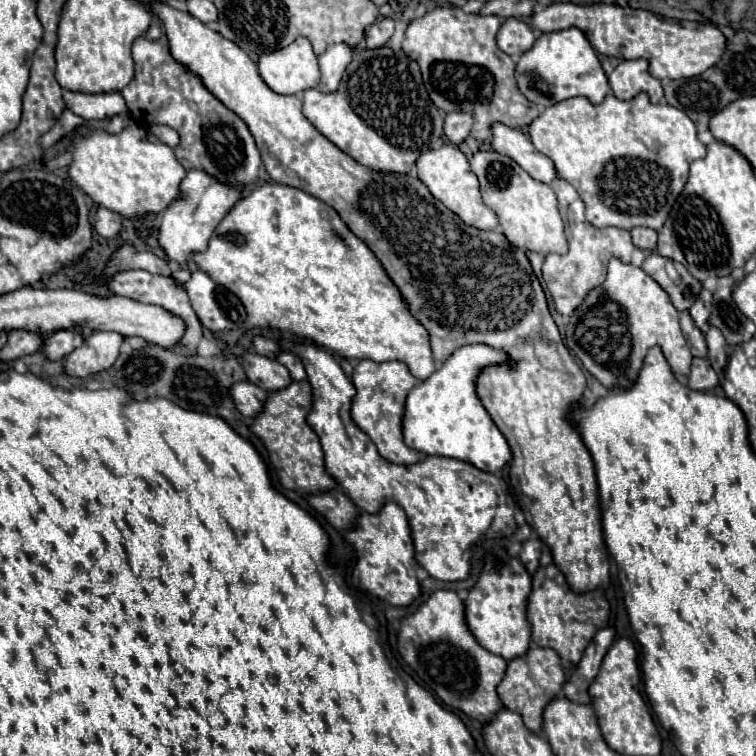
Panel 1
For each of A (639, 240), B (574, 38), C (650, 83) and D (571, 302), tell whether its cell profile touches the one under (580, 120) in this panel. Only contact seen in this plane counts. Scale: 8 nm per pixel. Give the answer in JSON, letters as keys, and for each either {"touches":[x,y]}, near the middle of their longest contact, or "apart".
{"A":{"touches":[644,226]},"B":{"touches":[578,96]},"C":{"touches":[635,96]},"D":{"touches":[583,207]}}

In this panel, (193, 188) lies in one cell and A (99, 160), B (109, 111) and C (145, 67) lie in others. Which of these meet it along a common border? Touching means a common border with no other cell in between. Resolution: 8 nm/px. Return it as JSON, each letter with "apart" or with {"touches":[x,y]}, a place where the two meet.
{"A":{"touches":[179,192]},"B":"apart","C":{"touches":[216,178]}}

